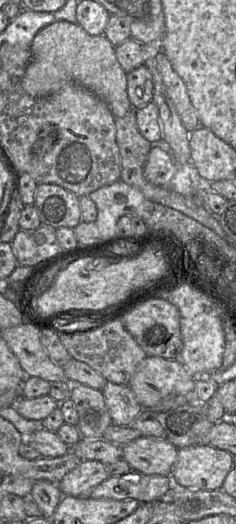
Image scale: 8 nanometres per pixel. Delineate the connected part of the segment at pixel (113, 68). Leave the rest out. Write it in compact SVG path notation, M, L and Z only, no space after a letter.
M56 20L35 35L30 49L31 60L23 77L23 88L30 96L49 96L67 83L76 83L103 99L115 119L133 109L127 94L127 73L104 35L92 36L77 23Z

